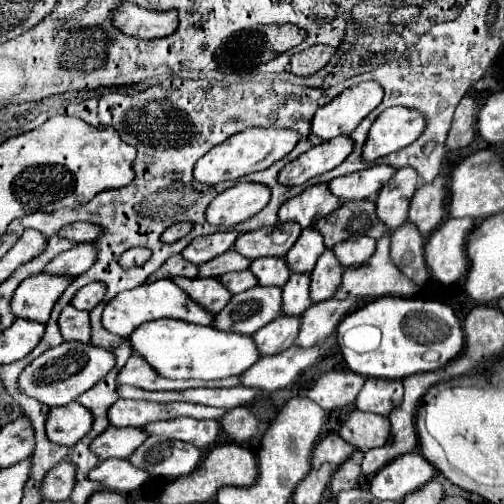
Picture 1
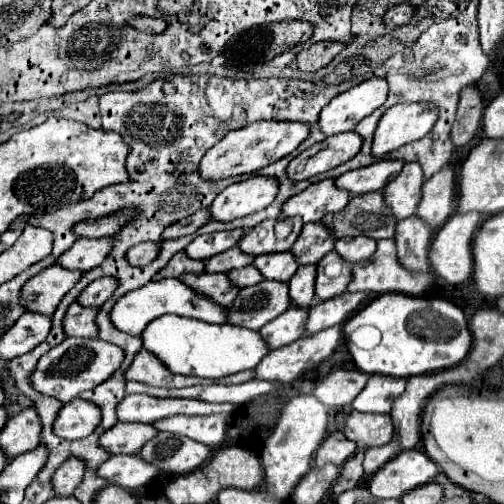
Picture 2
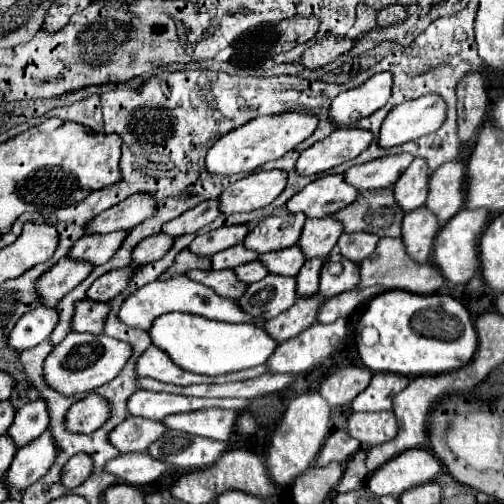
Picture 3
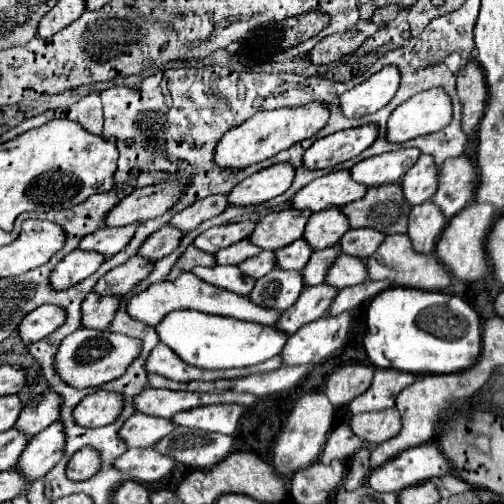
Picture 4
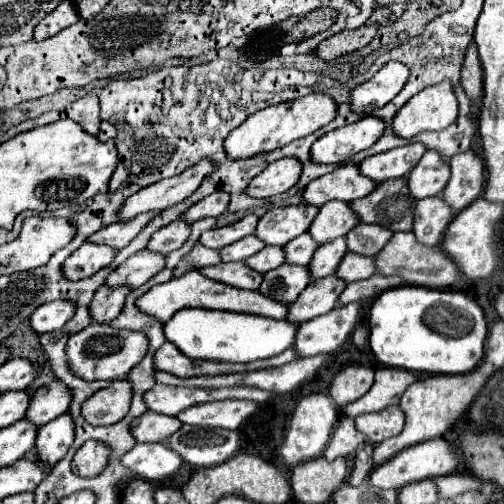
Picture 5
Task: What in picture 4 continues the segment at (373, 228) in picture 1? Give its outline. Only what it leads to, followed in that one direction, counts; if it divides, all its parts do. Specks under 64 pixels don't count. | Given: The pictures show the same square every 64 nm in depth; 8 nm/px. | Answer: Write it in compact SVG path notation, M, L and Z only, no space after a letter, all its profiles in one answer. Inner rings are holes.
M400 184L370 188L364 198L342 208L350 228L376 228L388 234L406 234L410 206L402 198Z

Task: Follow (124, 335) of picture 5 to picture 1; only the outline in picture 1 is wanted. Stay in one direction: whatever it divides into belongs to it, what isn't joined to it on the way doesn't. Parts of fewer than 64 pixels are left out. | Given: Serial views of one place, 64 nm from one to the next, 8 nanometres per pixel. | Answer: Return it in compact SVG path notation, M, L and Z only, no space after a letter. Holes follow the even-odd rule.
M64 342L58 348L46 350L32 364L28 364L18 376L18 390L50 408L66 406L74 402L82 392L92 388L100 378L104 378L114 366L114 356L110 350L94 348L90 344Z

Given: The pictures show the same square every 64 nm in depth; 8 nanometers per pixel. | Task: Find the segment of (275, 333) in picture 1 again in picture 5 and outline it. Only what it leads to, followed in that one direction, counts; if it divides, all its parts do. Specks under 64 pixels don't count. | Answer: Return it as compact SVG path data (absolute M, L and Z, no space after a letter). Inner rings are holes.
M328 276L318 282L310 282L306 290L298 296L298 300L288 308L286 320L298 326L316 316L328 314L336 306L344 286L346 284L334 276Z

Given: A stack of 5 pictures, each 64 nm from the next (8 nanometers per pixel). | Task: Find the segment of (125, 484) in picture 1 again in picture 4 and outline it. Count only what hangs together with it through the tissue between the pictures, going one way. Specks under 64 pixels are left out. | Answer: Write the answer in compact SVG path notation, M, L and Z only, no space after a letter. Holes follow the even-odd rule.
M132 448L124 456L116 458L114 468L124 472L130 480L140 484L150 484L164 478L176 462L168 456L160 456L154 448Z

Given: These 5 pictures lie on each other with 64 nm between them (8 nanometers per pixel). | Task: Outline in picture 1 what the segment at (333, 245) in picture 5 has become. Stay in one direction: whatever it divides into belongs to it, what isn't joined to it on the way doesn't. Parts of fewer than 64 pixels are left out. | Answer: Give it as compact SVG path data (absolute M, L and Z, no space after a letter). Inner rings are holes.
M292 274L282 286L282 314L300 318L304 310L312 304L308 298L310 274Z

